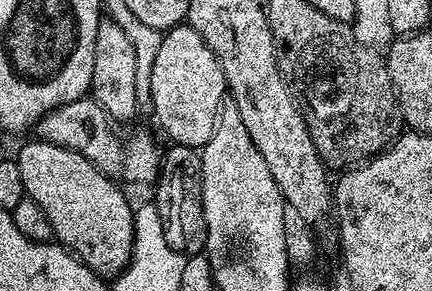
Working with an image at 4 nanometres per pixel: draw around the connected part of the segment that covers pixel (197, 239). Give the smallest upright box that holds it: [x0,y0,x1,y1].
[156,146,208,255]

